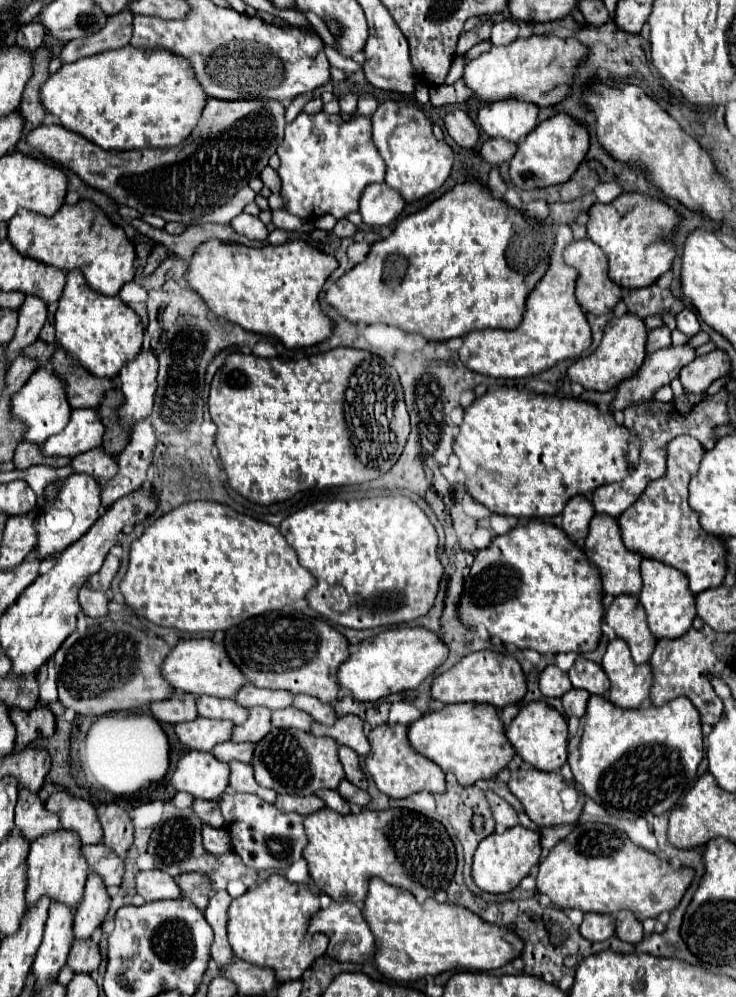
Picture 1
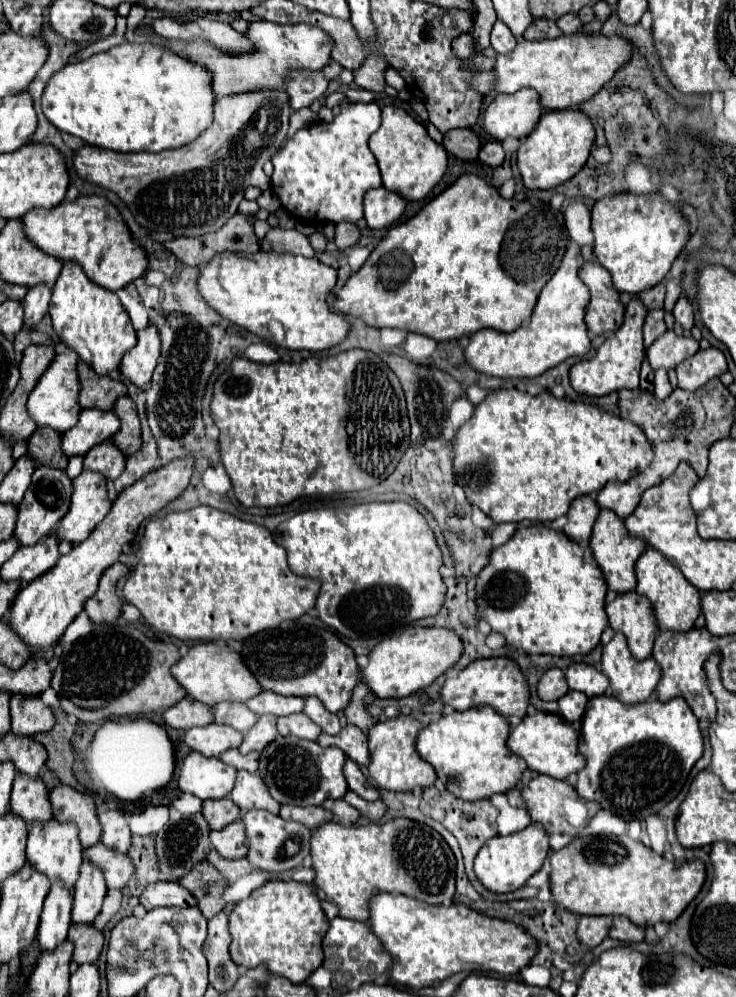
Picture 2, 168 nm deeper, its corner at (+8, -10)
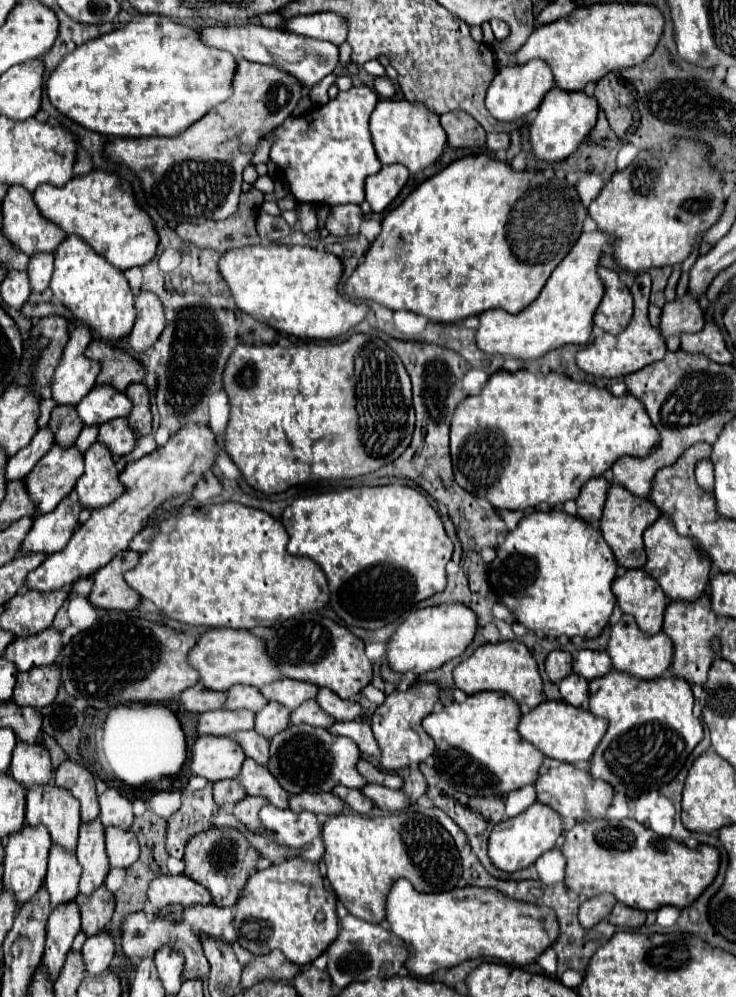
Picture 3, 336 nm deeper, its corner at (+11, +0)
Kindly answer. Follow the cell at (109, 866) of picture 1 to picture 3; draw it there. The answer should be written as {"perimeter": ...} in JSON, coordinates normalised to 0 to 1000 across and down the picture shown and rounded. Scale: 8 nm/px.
{"perimeter":[[[148,828],[143,832],[145,841],[145,859],[151,865],[151,871],[175,871],[189,861],[189,845],[186,839],[178,832],[159,832]]]}

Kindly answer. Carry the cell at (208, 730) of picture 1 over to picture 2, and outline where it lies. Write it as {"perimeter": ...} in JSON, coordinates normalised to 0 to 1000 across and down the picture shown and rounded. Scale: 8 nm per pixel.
{"perimeter":[[[288,724],[283,728],[253,732],[250,744],[264,754],[272,754],[277,758],[299,758],[313,750],[323,750],[329,744],[329,736],[313,728],[299,728]]]}

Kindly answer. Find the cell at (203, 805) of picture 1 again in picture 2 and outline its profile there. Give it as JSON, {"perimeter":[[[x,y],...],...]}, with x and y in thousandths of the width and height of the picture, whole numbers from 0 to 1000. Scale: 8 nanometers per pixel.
{"perimeter":[[[313,800],[277,802],[277,806],[274,806],[274,818],[283,822],[283,828],[288,832],[302,832],[313,824],[323,822],[329,818],[329,812]]]}

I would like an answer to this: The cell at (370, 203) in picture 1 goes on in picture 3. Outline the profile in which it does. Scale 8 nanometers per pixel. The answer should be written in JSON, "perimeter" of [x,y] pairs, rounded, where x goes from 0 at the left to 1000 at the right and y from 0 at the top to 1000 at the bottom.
{"perimeter":[[[542,164],[520,166],[512,175],[501,177],[496,183],[496,201],[504,205],[504,211],[520,213],[550,187],[553,179],[556,171],[550,171],[550,166]]]}

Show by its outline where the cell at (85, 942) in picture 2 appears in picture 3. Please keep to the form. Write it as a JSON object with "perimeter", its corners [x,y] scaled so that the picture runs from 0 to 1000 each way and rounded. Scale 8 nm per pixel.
{"perimeter":[[[143,889],[126,893],[126,897],[107,897],[105,899],[107,913],[110,913],[110,929],[118,939],[126,939],[145,931],[154,913],[156,913],[156,897],[148,895]]]}

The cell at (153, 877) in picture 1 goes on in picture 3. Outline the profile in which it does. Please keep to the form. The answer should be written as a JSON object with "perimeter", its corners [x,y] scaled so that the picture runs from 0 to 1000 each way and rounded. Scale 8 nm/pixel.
{"perimeter":[[[251,877],[243,879],[219,879],[202,889],[202,903],[213,911],[224,911],[230,907],[287,907],[287,897],[270,885],[262,885]]]}

